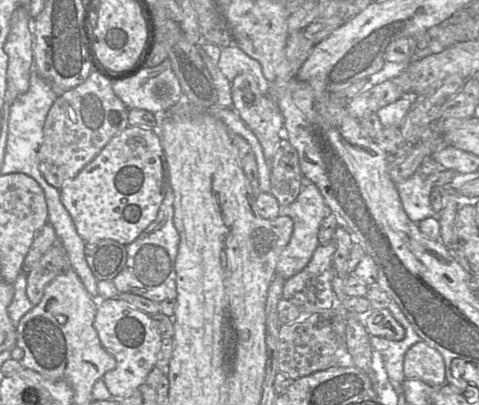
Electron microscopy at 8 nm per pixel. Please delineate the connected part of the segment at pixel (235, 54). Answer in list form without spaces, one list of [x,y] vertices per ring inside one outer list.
[[[235,44],[222,48],[217,66],[231,83],[237,75],[251,73],[256,78],[260,91],[268,95],[269,82],[263,74],[261,64]]]

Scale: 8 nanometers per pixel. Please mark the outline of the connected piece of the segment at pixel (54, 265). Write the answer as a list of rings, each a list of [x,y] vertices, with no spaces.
[[[55,243],[27,275],[26,294],[33,306],[41,301],[45,287],[69,268],[72,267],[65,248]]]

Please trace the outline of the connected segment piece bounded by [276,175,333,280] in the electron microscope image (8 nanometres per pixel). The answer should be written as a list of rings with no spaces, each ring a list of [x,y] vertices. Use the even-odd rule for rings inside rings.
[[[302,175],[302,188],[296,200],[288,206],[280,206],[279,216],[289,216],[293,220],[291,239],[282,252],[276,266],[276,274],[285,280],[302,271],[311,260],[316,248],[320,245],[318,233],[323,220],[333,213],[318,189],[318,187]]]

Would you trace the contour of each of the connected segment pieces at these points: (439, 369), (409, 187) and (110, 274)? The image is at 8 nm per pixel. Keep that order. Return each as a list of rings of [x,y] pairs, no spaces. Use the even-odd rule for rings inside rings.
[[[424,340],[412,345],[404,357],[404,375],[421,380],[433,388],[446,383],[446,367],[441,353]]]
[[[416,171],[410,178],[396,184],[396,188],[400,196],[400,201],[406,215],[412,222],[416,223],[417,225],[420,221],[428,217],[438,215],[434,212],[430,203],[430,193],[434,187],[428,183],[426,176],[427,175],[423,175],[419,171]]]
[[[111,239],[85,244],[86,262],[98,281],[112,281],[124,268],[127,260],[126,246]]]

